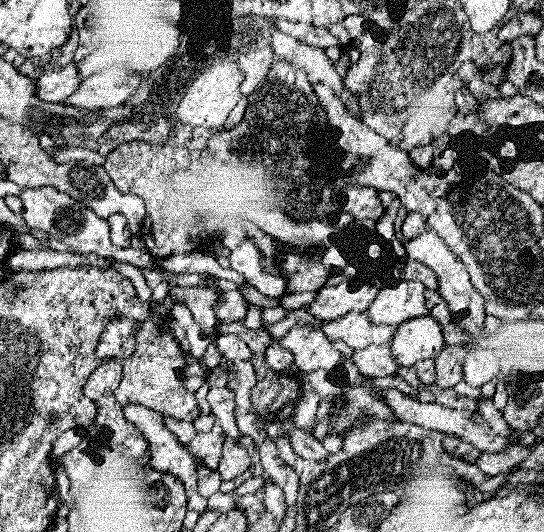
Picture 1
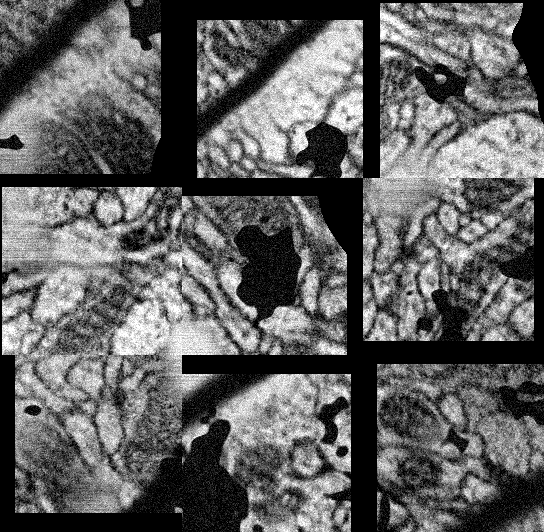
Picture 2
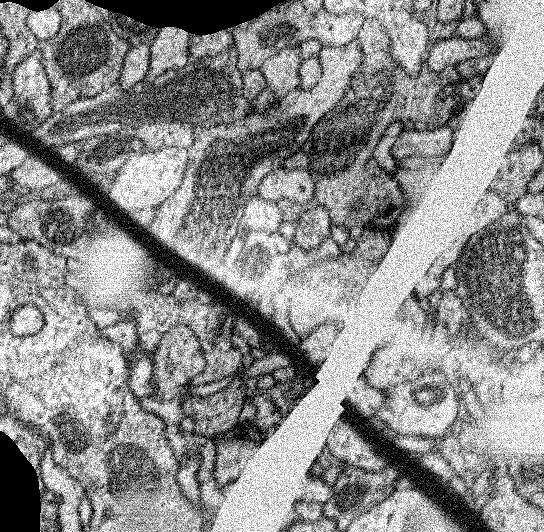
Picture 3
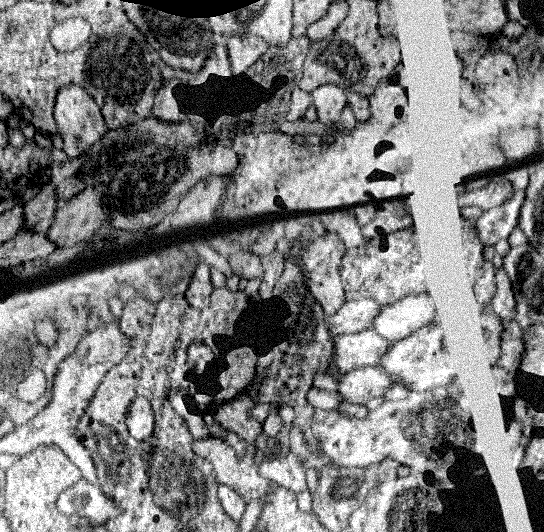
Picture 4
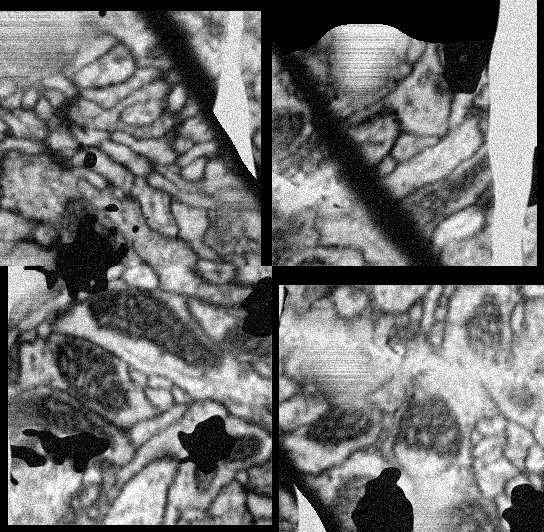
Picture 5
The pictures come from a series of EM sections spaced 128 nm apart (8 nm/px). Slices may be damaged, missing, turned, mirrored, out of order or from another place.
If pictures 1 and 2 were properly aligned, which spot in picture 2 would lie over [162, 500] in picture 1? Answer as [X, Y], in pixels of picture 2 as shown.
[311, 503]

